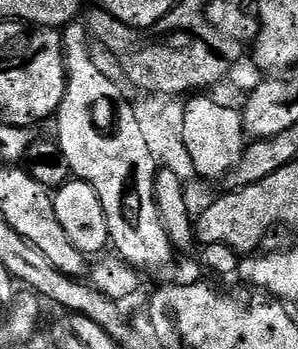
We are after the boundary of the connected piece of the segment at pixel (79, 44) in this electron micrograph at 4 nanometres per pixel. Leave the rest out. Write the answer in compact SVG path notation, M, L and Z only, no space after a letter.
M72 22L66 25L62 29L62 34L67 89L57 113L57 121L59 120L57 143L67 163L67 171L74 179L84 180L86 184L93 186L97 198L101 198L101 210L105 210L105 222L111 235L109 244L112 249L115 247L119 251L116 252L118 259L124 260L132 268L142 270L144 273L155 272L170 262L173 249L155 205L157 167L140 133L132 101L119 96L120 85L105 78L94 66L89 49L88 31L82 23Z

